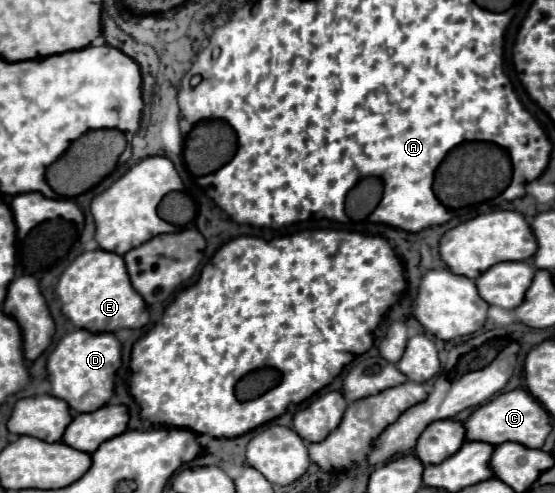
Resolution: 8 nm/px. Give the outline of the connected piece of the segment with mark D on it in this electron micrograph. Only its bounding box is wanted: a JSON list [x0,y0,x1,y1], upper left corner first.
[47,329,121,413]

